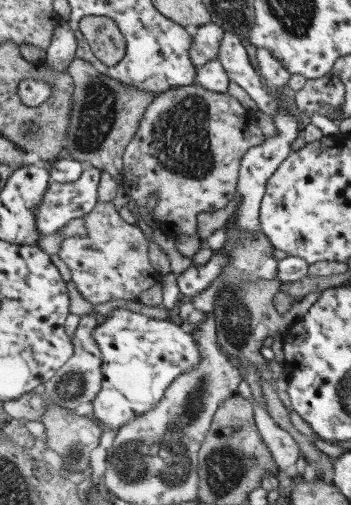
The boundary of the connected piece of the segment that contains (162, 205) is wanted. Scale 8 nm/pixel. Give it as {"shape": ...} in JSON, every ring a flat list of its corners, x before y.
{"shape":[[193,83,160,93,145,110,135,136,123,152,117,173,121,186,137,206,145,206,150,195,157,197,153,215,164,232,175,237,197,236,198,213,214,212,236,198,238,173,245,152,263,145,266,139,252,113,245,109,228,92,209,91]]}

